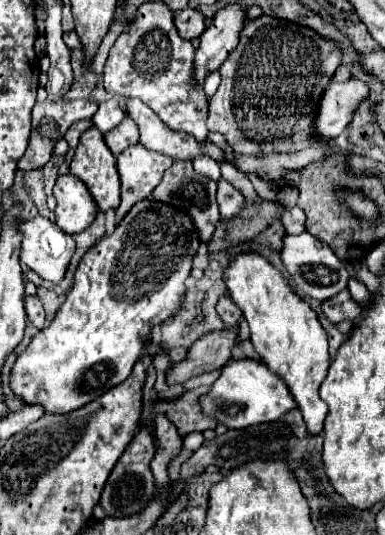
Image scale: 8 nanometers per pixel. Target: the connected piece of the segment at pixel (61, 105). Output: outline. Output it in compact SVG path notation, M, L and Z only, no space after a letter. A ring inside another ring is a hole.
M84 98L84 100L46 100L46 102L38 102L32 110L32 134L30 134L30 142L28 148L24 152L24 156L20 158L18 168L20 170L34 170L34 168L42 168L54 152L54 144L58 142L58 138L64 138L64 134L68 132L68 128L74 122L80 120L90 120L98 110L98 104L92 98Z

